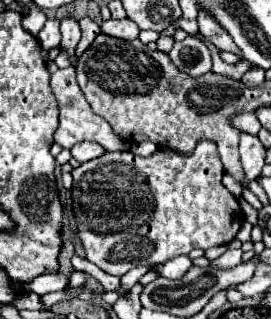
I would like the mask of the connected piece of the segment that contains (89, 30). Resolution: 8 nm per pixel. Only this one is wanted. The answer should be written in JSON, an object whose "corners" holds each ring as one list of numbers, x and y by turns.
{"corners":[[81,18,79,22,81,22,81,32,83,32,83,36,81,36,79,44,77,44,75,58,79,58,79,56,81,56,81,54,91,46,91,44,93,44,93,38,97,38,97,34,101,32,99,26,97,26,91,18]]}

